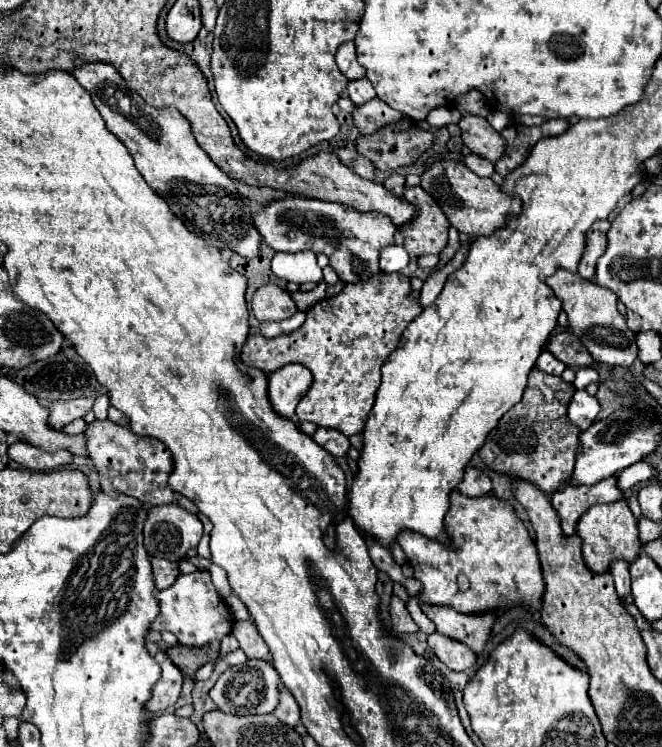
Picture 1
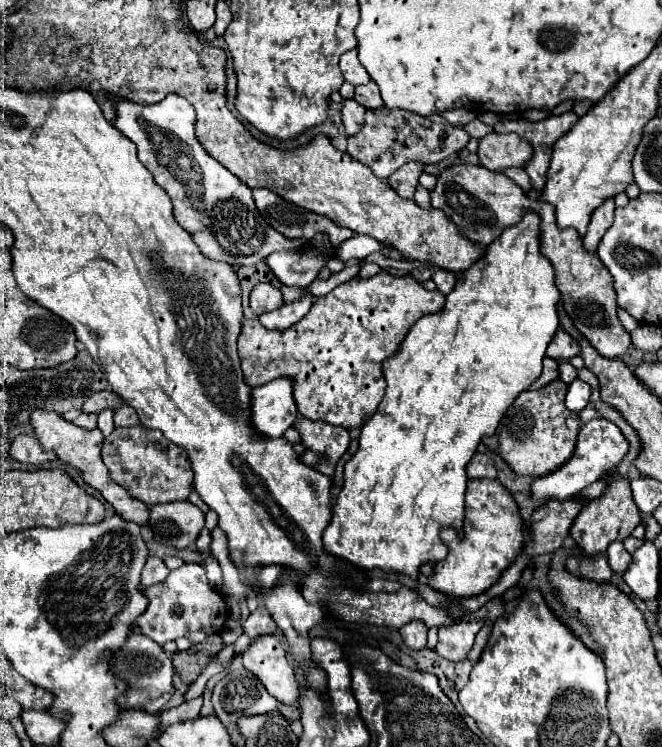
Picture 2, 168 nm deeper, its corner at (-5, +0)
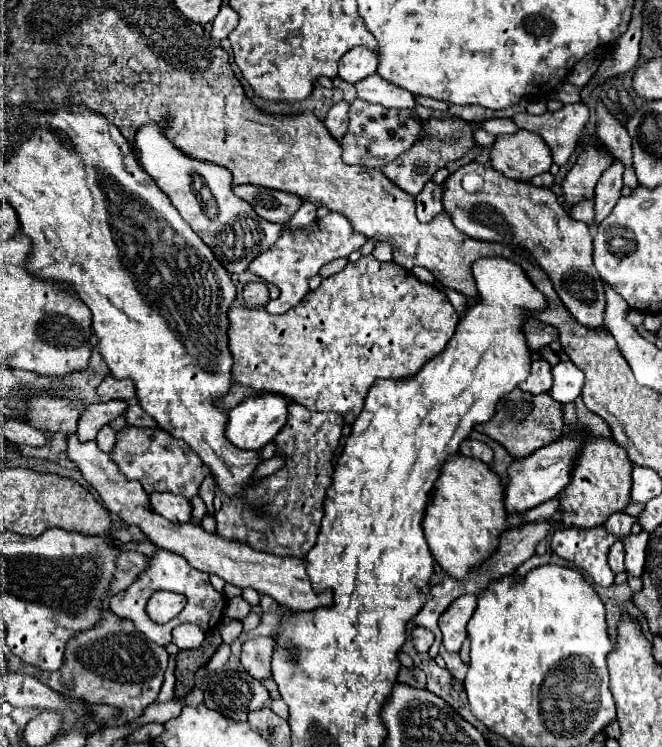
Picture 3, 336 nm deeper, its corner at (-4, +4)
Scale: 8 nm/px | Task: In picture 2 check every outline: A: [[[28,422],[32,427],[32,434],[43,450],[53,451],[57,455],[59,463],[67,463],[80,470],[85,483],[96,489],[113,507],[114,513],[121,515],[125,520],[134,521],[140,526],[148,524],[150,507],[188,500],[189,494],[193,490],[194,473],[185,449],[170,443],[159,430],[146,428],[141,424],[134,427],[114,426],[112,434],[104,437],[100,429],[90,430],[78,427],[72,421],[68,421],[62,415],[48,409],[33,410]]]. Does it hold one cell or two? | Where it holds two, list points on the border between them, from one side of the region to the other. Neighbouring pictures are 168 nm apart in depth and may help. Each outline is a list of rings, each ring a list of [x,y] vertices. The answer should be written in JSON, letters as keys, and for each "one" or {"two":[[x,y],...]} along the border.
{"A":{"two":[[104,437],[101,443],[100,456],[109,477],[149,508]]}}

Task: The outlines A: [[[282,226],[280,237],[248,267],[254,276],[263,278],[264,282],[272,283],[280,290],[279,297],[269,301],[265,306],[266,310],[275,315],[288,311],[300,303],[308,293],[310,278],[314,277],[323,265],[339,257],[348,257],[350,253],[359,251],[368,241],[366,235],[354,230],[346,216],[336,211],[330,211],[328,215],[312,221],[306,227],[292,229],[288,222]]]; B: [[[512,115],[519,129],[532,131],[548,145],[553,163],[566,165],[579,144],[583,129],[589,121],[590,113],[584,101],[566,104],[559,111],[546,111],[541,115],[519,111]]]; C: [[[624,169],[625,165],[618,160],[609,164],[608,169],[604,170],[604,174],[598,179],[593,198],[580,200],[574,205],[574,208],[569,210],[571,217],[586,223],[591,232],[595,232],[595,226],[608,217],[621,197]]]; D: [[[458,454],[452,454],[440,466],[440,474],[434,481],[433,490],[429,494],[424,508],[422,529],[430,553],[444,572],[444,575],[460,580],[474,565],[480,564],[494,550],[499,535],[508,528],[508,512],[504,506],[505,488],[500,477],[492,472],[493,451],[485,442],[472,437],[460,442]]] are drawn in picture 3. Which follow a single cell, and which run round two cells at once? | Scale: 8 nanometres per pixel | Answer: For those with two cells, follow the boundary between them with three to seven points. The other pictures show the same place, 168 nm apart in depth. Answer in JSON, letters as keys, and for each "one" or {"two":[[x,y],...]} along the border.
{"A":"one","B":"one","C":{"two":[[593,197],[594,211],[595,225]]},"D":{"two":[[459,451],[466,456],[479,458],[490,466]]}}

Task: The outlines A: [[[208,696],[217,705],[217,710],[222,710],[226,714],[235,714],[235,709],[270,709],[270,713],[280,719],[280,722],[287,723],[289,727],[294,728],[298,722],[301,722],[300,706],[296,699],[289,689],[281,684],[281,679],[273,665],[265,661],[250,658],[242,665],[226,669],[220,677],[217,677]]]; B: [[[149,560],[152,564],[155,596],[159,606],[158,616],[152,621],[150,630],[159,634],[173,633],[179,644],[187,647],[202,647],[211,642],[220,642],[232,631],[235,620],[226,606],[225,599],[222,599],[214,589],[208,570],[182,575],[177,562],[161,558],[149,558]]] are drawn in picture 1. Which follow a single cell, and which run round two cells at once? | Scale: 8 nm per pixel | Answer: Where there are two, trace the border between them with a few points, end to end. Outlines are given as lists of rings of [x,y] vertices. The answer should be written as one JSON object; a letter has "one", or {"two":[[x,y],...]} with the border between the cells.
{"A":{"two":[[280,683],[278,685],[277,705],[273,712]]},"B":{"two":[[180,574],[169,586],[156,591]]}}

